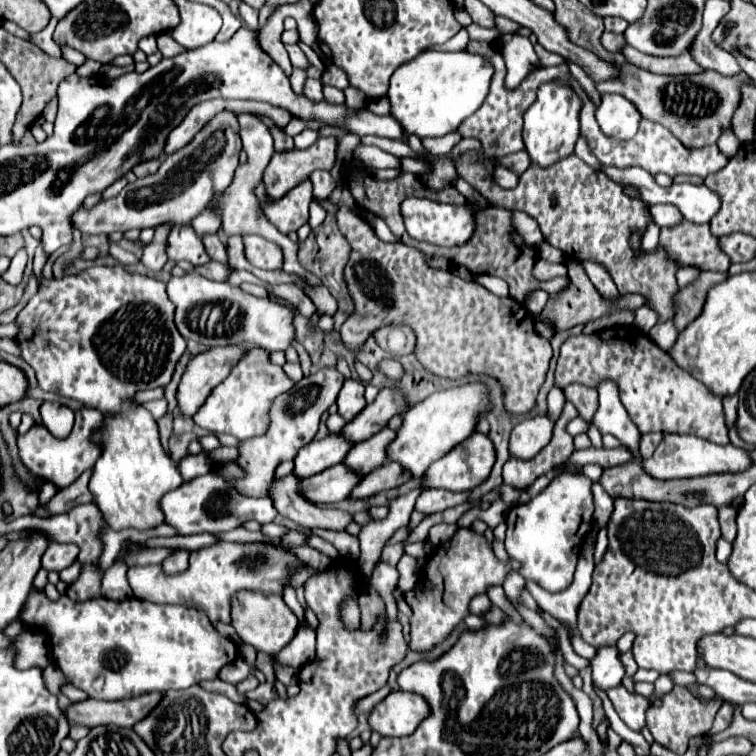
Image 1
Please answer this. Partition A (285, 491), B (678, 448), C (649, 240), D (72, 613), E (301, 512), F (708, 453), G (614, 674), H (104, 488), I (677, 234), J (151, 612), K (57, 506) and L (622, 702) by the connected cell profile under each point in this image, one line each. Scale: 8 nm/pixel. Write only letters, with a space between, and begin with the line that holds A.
A E
B F
C
D J
G
H
I
K
L

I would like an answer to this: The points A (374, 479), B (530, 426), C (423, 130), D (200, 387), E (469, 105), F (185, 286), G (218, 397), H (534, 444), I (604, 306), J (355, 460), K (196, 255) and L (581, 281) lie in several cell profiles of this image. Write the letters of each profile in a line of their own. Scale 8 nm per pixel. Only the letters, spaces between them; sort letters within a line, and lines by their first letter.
A
B H
C E
D
F
G
I L
J
K

